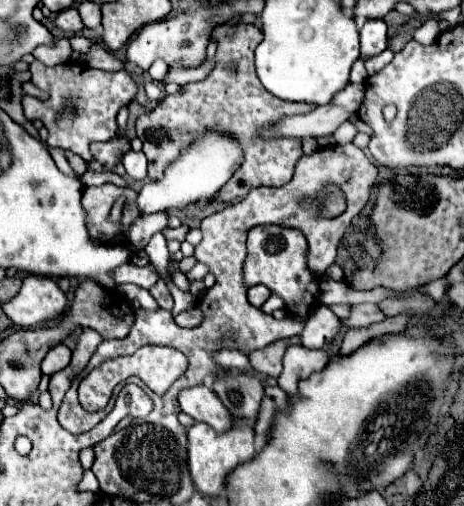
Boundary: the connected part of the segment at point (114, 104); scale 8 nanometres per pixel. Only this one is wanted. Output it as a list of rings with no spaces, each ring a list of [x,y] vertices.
[[[33,61],[29,67],[33,75],[33,83],[49,93],[47,101],[39,101],[31,95],[23,97],[23,109],[25,117],[39,119],[45,129],[49,131],[47,145],[49,147],[61,147],[69,149],[75,155],[79,155],[85,163],[91,163],[93,157],[89,153],[91,141],[109,141],[117,135],[117,123],[115,117],[121,107],[129,105],[137,93],[137,85],[129,77],[125,69],[121,71],[101,71],[91,69],[85,65],[61,63],[55,67],[47,67],[41,61]]]

